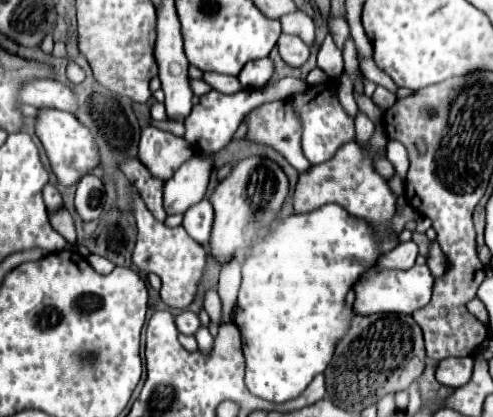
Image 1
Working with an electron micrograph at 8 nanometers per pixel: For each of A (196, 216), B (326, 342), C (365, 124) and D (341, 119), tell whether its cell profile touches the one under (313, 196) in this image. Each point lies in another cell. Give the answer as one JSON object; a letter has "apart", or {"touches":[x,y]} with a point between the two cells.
{"A":"apart","B":{"touches":[342,208]},"C":{"touches":[368,141]},"D":{"touches":[334,153]}}

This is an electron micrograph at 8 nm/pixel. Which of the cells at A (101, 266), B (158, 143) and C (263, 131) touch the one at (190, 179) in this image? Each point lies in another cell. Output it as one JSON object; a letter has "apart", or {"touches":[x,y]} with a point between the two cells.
{"A":"apart","B":{"touches":[178,167]},"C":"apart"}

